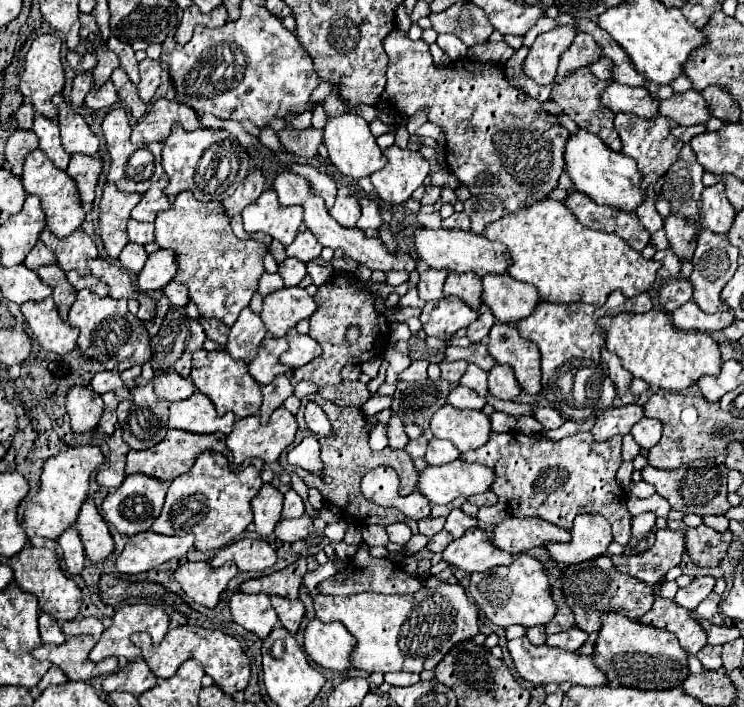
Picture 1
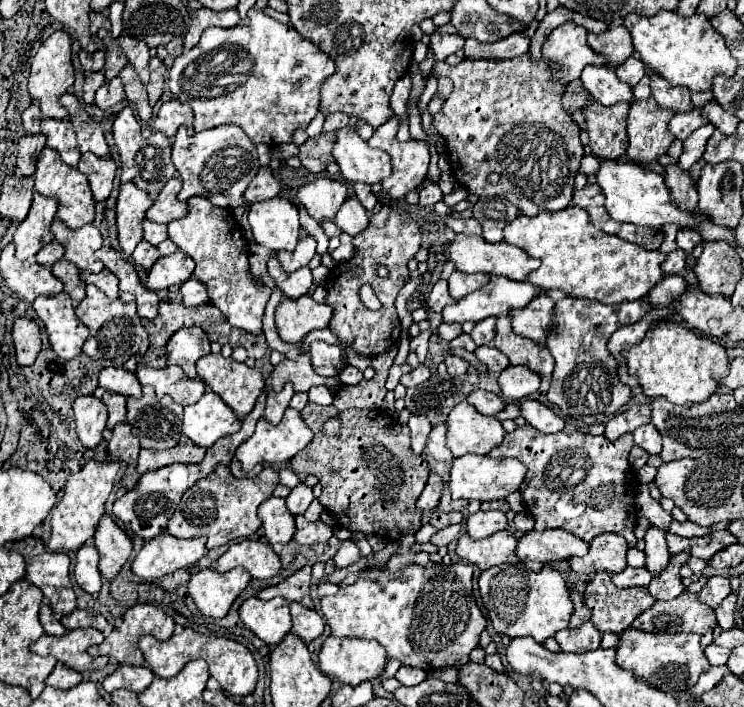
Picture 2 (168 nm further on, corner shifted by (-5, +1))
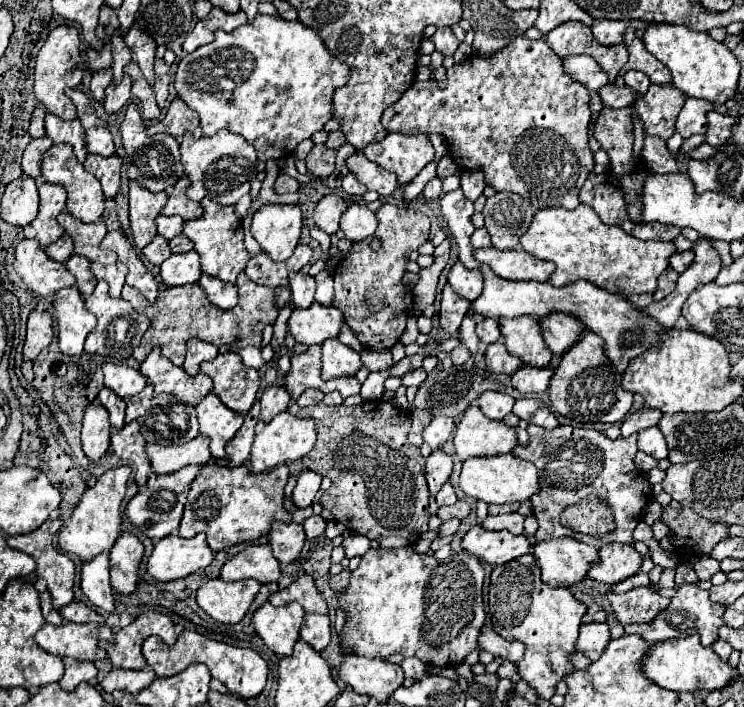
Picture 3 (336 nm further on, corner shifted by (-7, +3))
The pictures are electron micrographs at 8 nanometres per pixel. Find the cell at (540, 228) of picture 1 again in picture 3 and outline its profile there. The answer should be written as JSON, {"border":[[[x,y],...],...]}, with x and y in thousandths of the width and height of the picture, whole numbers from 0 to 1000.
{"border":[[[785,287],[769,298],[755,293],[723,298],[710,327],[699,335],[699,347],[712,361],[739,366],[747,375],[747,383],[737,395],[745,406],[788,395],[801,406],[831,417],[879,414],[884,389],[898,378],[898,364],[909,358],[909,349],[901,341],[860,341],[833,321],[812,318],[801,298]]]}

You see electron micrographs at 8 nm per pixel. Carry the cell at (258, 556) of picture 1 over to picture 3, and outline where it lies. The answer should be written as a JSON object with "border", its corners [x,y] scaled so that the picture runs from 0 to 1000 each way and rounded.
{"border":[[[333,771],[301,796],[296,816],[301,822],[339,816],[349,825],[366,825],[376,816],[376,793],[368,788],[363,771]]]}

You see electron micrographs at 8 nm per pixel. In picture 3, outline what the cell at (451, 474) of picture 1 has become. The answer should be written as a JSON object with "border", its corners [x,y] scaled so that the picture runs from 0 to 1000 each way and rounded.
{"border":[[[685,641],[626,649],[624,658],[621,658],[616,686],[629,703],[651,709],[651,711],[667,711],[667,714],[707,709],[726,692],[723,689],[723,663],[720,663],[720,658],[715,652],[694,649]]]}

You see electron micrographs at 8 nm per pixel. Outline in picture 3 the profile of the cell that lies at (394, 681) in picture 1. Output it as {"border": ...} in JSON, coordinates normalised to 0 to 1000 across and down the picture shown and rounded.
{"border":[[[546,929],[538,941],[540,941],[540,946],[543,946],[543,955],[546,955],[546,958],[554,958],[554,960],[559,960],[559,963],[565,963],[567,958],[575,955],[573,938],[567,938],[567,935],[559,932],[559,929]]]}

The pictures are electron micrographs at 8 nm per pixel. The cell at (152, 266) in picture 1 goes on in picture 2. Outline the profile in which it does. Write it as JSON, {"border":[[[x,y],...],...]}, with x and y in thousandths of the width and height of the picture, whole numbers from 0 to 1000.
{"border":[[[237,355],[234,361],[215,364],[207,372],[207,378],[199,386],[196,403],[204,412],[218,412],[253,397],[258,392],[258,383],[261,383],[261,369],[250,358]]]}

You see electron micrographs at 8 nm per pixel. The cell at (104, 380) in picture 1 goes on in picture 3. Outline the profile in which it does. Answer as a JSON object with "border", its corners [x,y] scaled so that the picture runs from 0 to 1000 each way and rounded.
{"border":[[[142,513],[142,516],[137,516],[137,525],[140,525],[140,545],[145,550],[156,553],[164,564],[177,562],[177,559],[188,556],[188,550],[196,547],[196,536],[191,533],[191,528],[177,519]]]}

